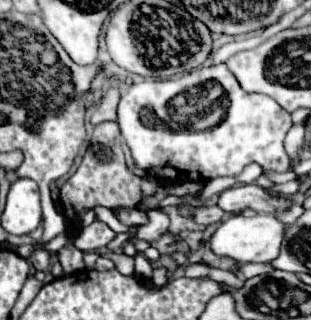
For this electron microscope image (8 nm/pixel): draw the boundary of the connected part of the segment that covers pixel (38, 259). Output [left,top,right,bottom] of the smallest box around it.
[31,250,49,272]

